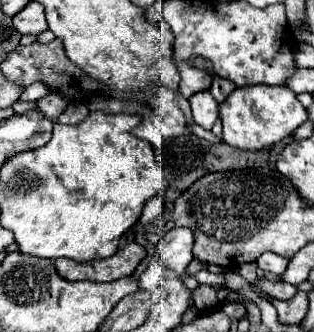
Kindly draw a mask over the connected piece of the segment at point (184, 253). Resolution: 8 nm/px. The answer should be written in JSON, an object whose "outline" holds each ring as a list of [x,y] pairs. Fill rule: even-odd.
{"outline":[[[187,227],[171,229],[159,245],[159,259],[163,271],[173,271],[175,275],[183,275],[193,259],[191,249],[193,249],[193,231]]]}

